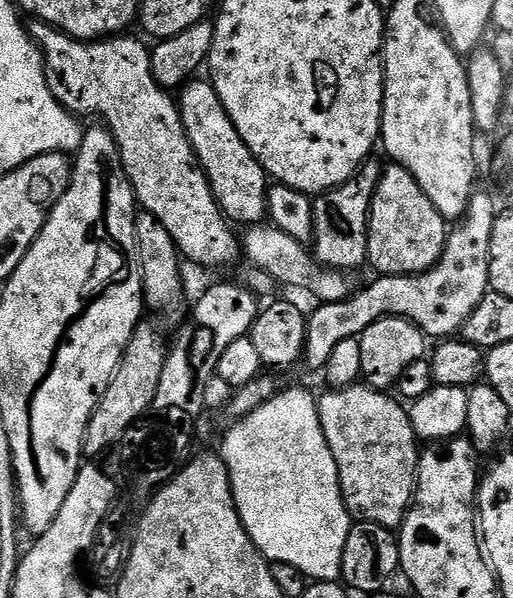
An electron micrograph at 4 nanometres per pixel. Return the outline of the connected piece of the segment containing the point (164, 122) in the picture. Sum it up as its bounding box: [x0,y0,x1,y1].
[31,22,242,268]

